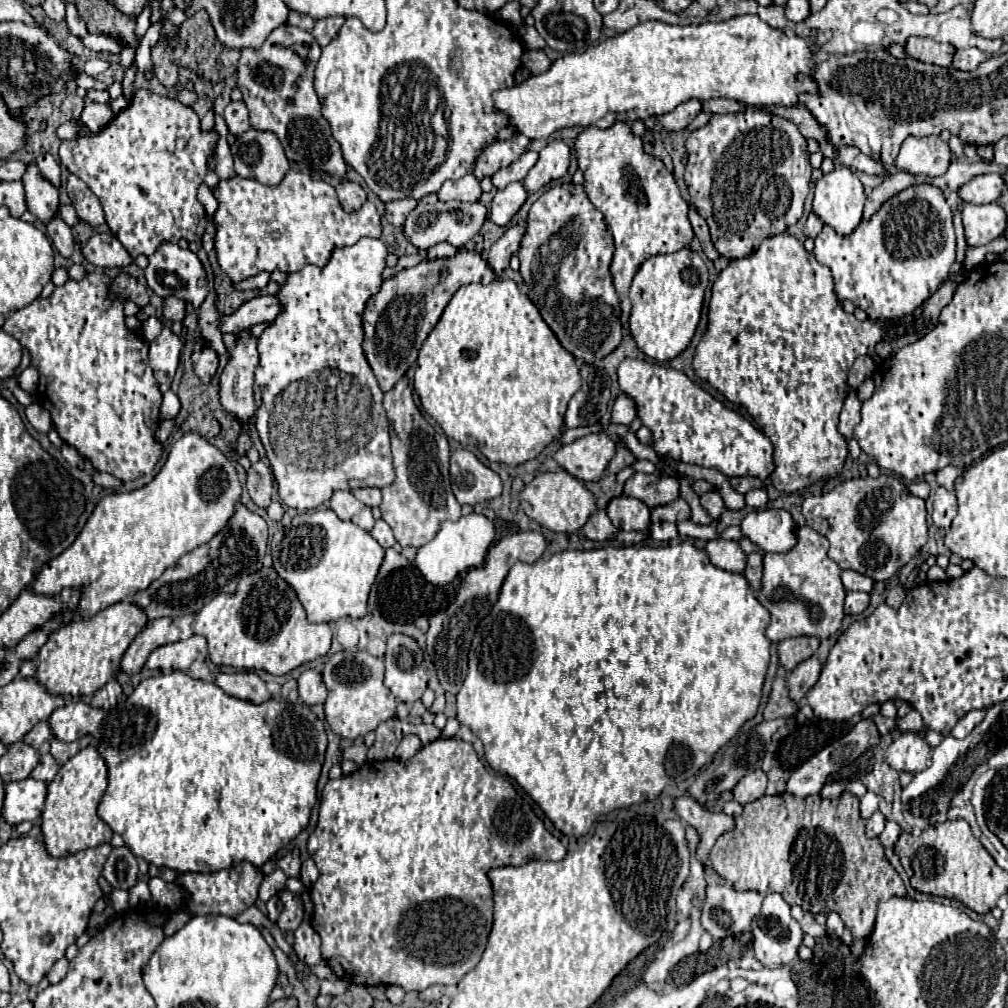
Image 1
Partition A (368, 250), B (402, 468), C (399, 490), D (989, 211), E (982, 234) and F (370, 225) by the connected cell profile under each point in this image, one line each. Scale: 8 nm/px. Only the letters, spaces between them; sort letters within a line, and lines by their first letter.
A
B C
D E
F

